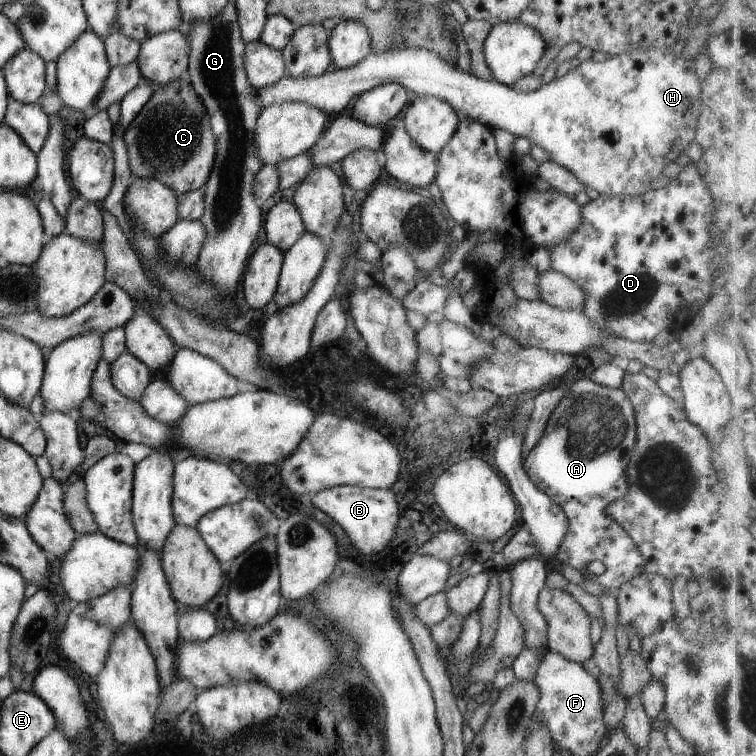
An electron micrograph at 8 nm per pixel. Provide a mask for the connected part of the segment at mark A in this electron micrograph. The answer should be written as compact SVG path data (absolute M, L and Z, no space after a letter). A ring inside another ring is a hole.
M578 379L570 384L545 423L544 431L536 445L526 454L525 474L543 494L564 510L568 527L554 559L560 564L576 568L593 584L604 586L615 592L624 582L643 572L644 562L636 544L629 535L605 512L605 507L620 499L628 491L625 469L629 462L636 439L634 408L625 393L619 388L604 387L589 379ZM592 560L599 560L605 566L603 573L593 575L586 569Z

